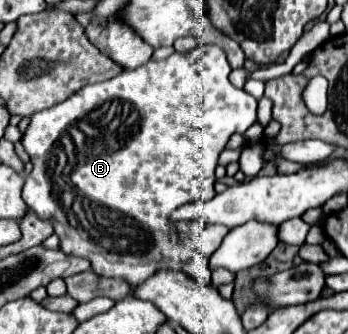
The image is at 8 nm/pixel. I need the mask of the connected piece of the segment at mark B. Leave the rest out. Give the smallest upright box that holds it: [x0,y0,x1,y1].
[21,46,257,286]

